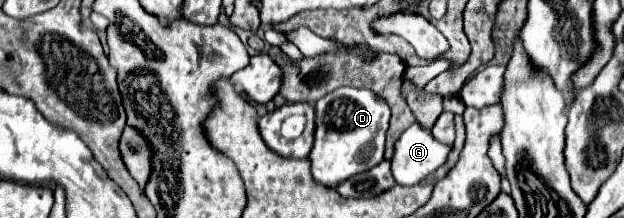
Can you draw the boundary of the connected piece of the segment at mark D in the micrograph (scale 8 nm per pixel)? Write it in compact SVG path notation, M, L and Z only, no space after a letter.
M338 88L316 102L316 140L308 156L316 182L336 188L350 176L374 168L384 160L390 110L384 98L368 88Z

